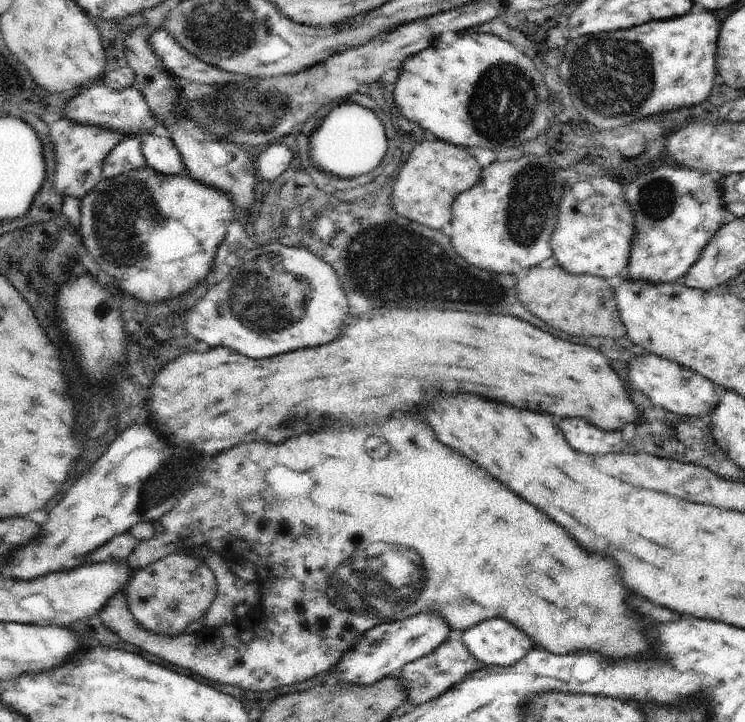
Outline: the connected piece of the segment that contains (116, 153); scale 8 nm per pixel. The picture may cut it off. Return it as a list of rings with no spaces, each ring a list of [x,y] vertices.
[[[139,137],[123,138],[104,159],[102,178],[110,179],[122,172],[146,168],[147,162],[141,149],[142,143]]]

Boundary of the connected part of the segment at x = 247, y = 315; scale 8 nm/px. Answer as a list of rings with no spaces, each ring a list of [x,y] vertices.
[[[268,243],[259,246],[258,252],[260,254],[254,256],[242,255],[226,278],[218,282],[198,302],[194,302],[195,307],[186,311],[186,330],[212,348],[228,346],[252,358],[278,356],[296,348],[322,346],[336,340],[342,334],[342,328],[348,324],[350,304],[334,268],[330,268],[324,260],[316,258],[304,248],[288,248],[280,243]]]

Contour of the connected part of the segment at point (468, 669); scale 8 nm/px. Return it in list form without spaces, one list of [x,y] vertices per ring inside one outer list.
[[[448,638],[426,656],[405,664],[394,676],[399,679],[399,682],[407,692],[407,699],[405,701],[410,706],[418,706],[418,704],[424,704],[424,702],[428,702],[432,698],[442,696],[448,688],[460,684],[468,674],[478,672],[482,668],[484,668],[484,664],[478,662],[470,654],[470,651],[466,650],[466,645],[462,642],[462,639],[450,640]]]

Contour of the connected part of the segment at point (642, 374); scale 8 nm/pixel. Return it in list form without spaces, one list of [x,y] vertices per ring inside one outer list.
[[[658,355],[634,356],[629,362],[629,377],[634,390],[641,390],[653,404],[679,415],[711,414],[720,402],[721,390],[711,380]]]

